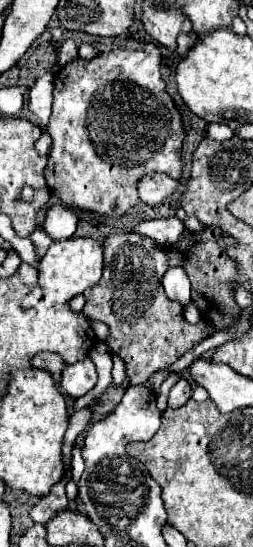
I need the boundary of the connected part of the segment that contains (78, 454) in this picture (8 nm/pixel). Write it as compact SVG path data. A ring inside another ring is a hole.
M74 448L72 450L71 467L72 467L72 480L78 483L85 469L85 463L82 458L82 452L81 449L79 448Z

